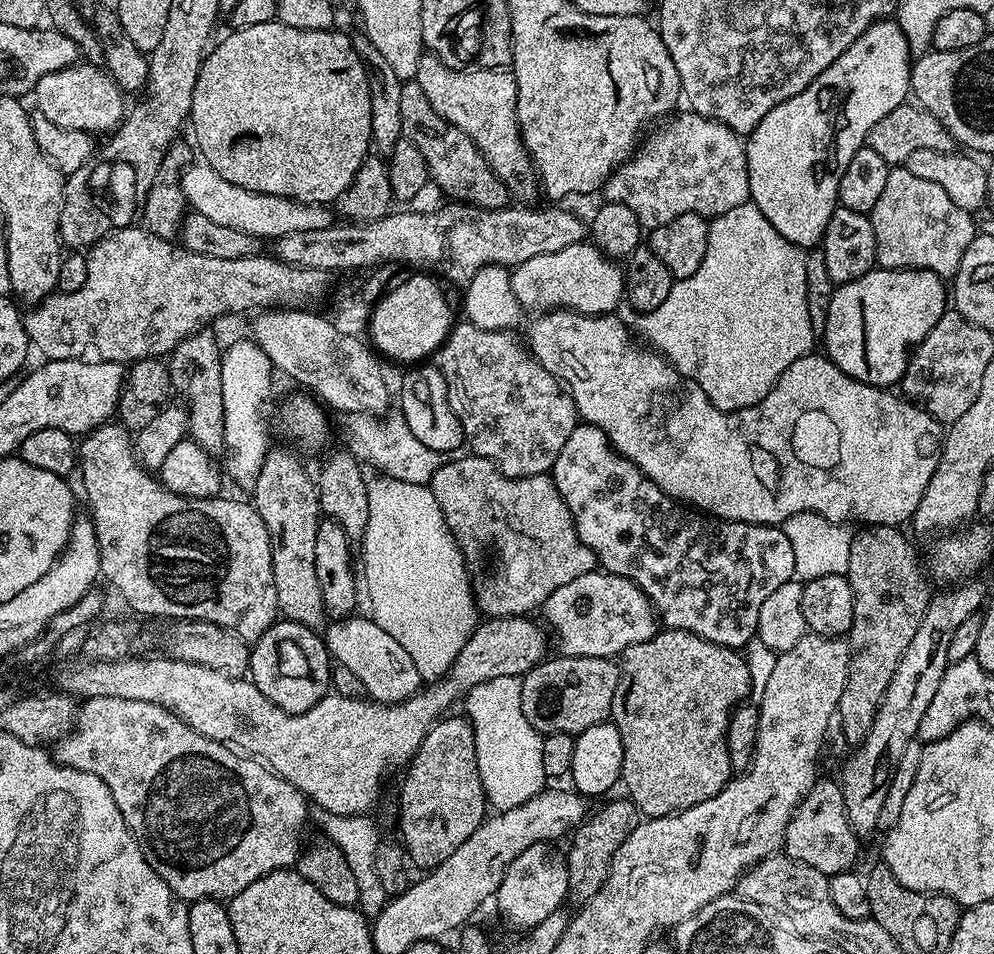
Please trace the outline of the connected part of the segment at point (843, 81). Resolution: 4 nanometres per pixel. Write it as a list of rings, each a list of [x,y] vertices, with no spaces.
[[[895,19],[877,20],[834,63],[826,66],[826,70],[822,70],[822,74],[818,74],[818,78],[814,78],[814,82],[810,82],[810,86],[806,86],[806,90],[802,90],[802,94],[798,94],[794,98],[786,98],[786,102],[774,106],[774,110],[770,110],[770,114],[766,114],[766,118],[762,118],[758,122],[754,131],[747,133],[744,149],[746,150],[748,177],[750,178],[751,203],[756,204],[758,210],[762,210],[762,214],[766,214],[766,222],[770,222],[770,226],[774,226],[774,230],[778,230],[778,234],[782,234],[782,238],[786,238],[786,242],[794,242],[794,246],[809,250],[817,247],[823,241],[826,226],[838,207],[842,174],[846,174],[846,166],[850,166],[850,158],[854,158],[854,154],[858,154],[858,150],[865,147],[870,130],[878,122],[882,122],[882,118],[886,118],[886,114],[890,114],[890,110],[894,110],[909,99],[912,86],[912,59],[913,54],[908,48],[906,34],[902,34]]]

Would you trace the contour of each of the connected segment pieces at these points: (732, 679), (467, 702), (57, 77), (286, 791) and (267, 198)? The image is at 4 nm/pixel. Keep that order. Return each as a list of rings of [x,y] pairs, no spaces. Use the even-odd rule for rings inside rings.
[[[669,628],[657,631],[656,635],[651,636],[646,642],[638,642],[634,646],[630,646],[619,657],[618,663],[620,665],[620,681],[618,682],[618,690],[614,694],[610,720],[611,723],[616,725],[618,734],[622,738],[620,779],[623,787],[628,787],[629,793],[627,792],[627,795],[632,803],[636,805],[636,809],[640,811],[641,817],[669,816],[686,810],[698,802],[706,802],[706,798],[714,798],[714,794],[718,794],[723,790],[734,775],[730,754],[728,753],[728,723],[733,710],[749,699],[752,690],[747,659],[735,648],[715,644],[698,634],[690,634],[686,630]]]
[[[521,677],[494,678],[474,686],[463,697],[463,711],[474,730],[478,774],[489,805],[496,812],[514,810],[530,798],[545,791],[546,777],[542,770],[542,742],[544,736],[522,714]]]
[[[77,62],[54,74],[46,74],[46,78],[42,78],[36,83],[34,89],[35,111],[41,116],[50,118],[50,122],[54,122],[54,126],[62,126],[89,134],[111,133],[119,128],[125,119],[125,93],[121,92],[115,80],[103,67],[95,68],[92,64],[84,63]]]
[[[90,698],[85,700],[79,705],[76,714],[76,727],[67,736],[56,741],[54,759],[59,764],[89,772],[102,778],[102,782],[106,782],[106,786],[110,790],[130,834],[136,839],[136,845],[142,850],[146,862],[150,862],[150,866],[156,871],[158,878],[162,882],[166,882],[166,886],[170,886],[170,890],[179,900],[185,902],[194,900],[227,902],[242,890],[246,890],[246,886],[250,886],[250,882],[258,882],[258,878],[262,878],[274,870],[292,868],[300,859],[302,851],[300,839],[304,836],[304,823],[308,820],[309,801],[297,788],[290,786],[290,782],[280,779],[271,768],[265,766],[261,761],[249,758],[229,745],[219,744],[216,740],[198,734],[198,730],[194,730],[182,718],[174,715],[169,708],[163,708],[154,702],[134,702],[130,698]]]
[[[203,162],[189,163],[180,173],[180,185],[184,199],[191,211],[218,222],[218,226],[234,226],[242,234],[256,236],[262,242],[275,242],[280,236],[298,234],[298,230],[322,230],[334,223],[334,212],[323,204],[303,204],[274,194],[258,194],[254,190],[242,190],[234,182],[226,182],[218,170]]]

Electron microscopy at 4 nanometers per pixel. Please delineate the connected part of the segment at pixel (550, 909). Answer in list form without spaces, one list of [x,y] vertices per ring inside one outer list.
[[[545,842],[522,850],[522,854],[510,862],[496,891],[494,904],[500,907],[501,914],[510,923],[517,924],[520,930],[527,930],[538,926],[546,914],[554,914],[554,910],[561,908],[565,903],[563,900],[567,901],[569,896],[568,861],[565,853]]]

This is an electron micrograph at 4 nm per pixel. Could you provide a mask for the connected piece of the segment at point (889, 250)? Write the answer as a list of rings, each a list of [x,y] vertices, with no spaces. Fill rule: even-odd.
[[[892,166],[888,169],[886,186],[882,189],[878,202],[874,202],[870,213],[874,226],[874,242],[876,243],[876,263],[882,268],[921,268],[930,270],[942,278],[955,278],[962,266],[962,254],[970,246],[972,239],[978,234],[978,224],[975,224],[973,213],[958,206],[938,186],[938,182],[926,182],[903,166]]]

